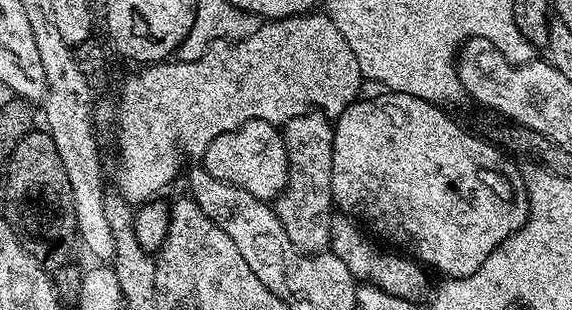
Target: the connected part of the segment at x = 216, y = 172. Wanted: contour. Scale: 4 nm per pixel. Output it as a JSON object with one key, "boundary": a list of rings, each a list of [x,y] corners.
{"boundary":[[[252,120],[232,132],[216,136],[216,140],[208,144],[200,162],[206,173],[216,180],[244,188],[263,200],[277,199],[290,181],[290,161],[282,130],[275,123],[264,120]]]}

